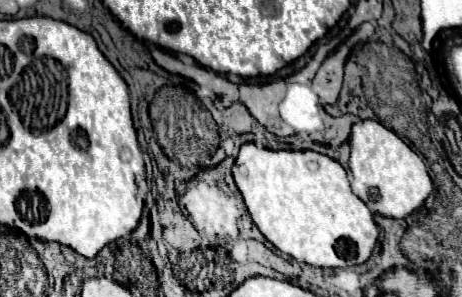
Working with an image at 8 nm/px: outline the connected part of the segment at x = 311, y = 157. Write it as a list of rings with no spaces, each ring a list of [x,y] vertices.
[[[243,143],[231,173],[245,199],[253,223],[281,253],[313,267],[353,267],[369,259],[377,243],[379,229],[375,229],[369,207],[353,193],[347,171],[339,165],[339,161],[315,151],[269,151],[255,143]]]

